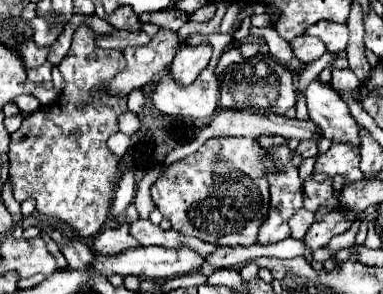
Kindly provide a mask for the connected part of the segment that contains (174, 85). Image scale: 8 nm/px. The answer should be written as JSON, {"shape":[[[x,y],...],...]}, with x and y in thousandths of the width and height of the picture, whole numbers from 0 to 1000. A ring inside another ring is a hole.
{"shape":[[[614,71],[614,99],[608,99],[608,112],[561,112],[561,119],[540,119],[527,122],[525,116],[507,116],[496,122],[483,150],[486,153],[517,153],[520,146],[540,143],[554,156],[554,194],[548,204],[546,228],[499,282],[499,289],[473,289],[467,276],[457,276],[452,269],[452,255],[446,248],[436,248],[431,262],[420,262],[415,276],[410,276],[410,289],[405,289],[405,310],[399,310],[399,357],[420,378],[420,384],[436,384],[436,391],[462,391],[462,398],[499,398],[499,405],[509,405],[509,412],[540,412],[540,405],[551,405],[551,391],[561,391],[561,378],[567,378],[567,323],[572,323],[572,276],[567,276],[567,262],[561,262],[559,241],[561,228],[567,228],[567,207],[572,207],[572,194],[582,187],[582,167],[593,160],[593,146],[603,146],[603,133],[608,133],[608,119],[614,119],[614,105],[624,105],[629,99],[629,78],[634,71]]]}

